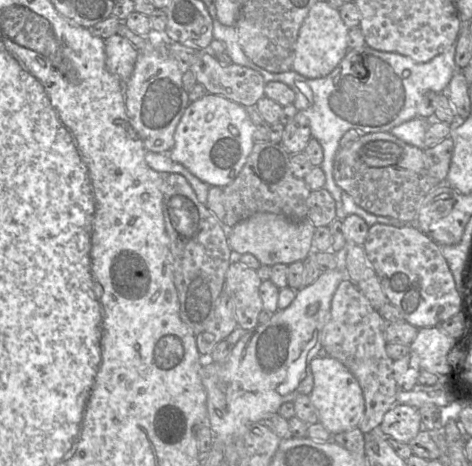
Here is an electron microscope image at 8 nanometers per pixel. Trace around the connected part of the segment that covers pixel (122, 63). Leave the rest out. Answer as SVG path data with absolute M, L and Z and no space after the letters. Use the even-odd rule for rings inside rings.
M117 33L104 40L104 47L107 69L124 84L133 73L138 50Z

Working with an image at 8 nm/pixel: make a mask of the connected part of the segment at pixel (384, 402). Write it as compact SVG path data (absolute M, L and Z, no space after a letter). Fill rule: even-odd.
M343 279L331 301L329 320L322 331L322 347L327 355L341 362L358 381L365 411L358 428L362 433L378 433L385 413L396 403L398 386L393 375L393 361L386 353L385 320L349 279Z

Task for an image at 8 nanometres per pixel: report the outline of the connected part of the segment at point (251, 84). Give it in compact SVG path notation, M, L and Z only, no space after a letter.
M209 51L199 53L189 68L207 93L222 96L243 107L255 107L265 96L263 76L257 71L235 63L222 65Z

